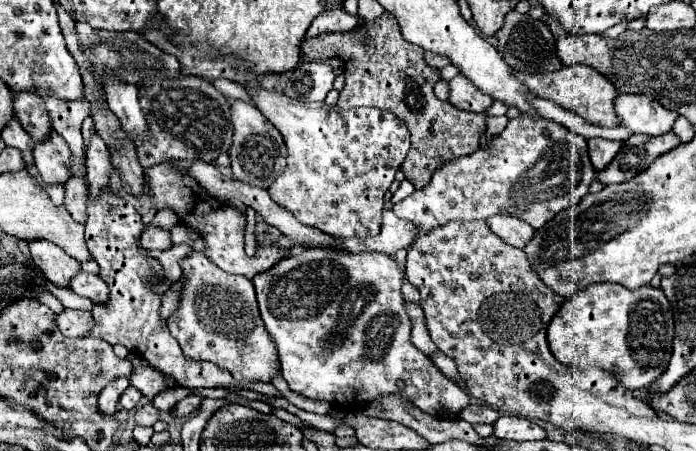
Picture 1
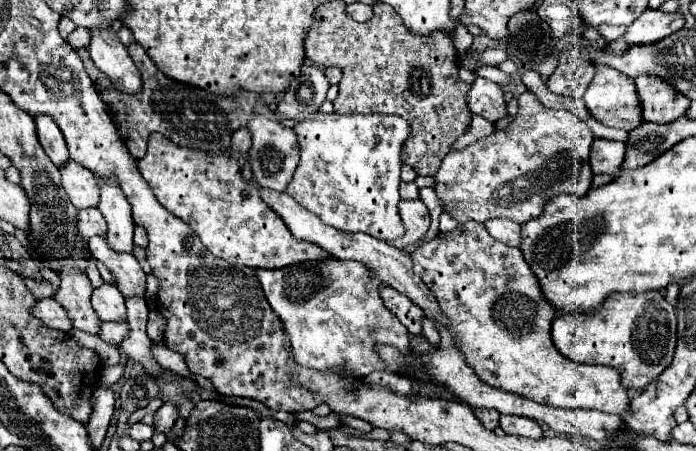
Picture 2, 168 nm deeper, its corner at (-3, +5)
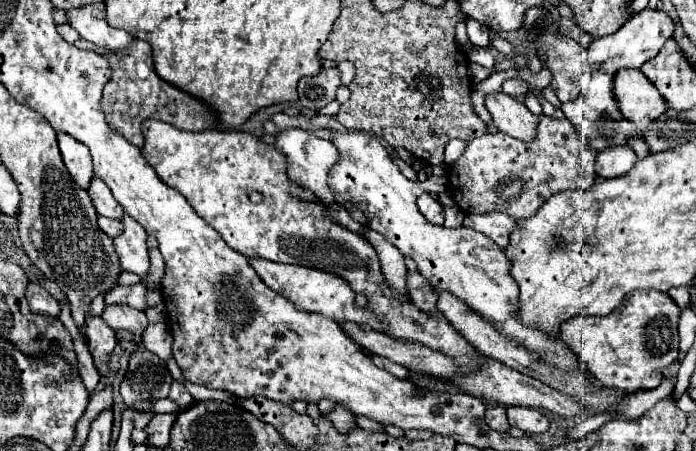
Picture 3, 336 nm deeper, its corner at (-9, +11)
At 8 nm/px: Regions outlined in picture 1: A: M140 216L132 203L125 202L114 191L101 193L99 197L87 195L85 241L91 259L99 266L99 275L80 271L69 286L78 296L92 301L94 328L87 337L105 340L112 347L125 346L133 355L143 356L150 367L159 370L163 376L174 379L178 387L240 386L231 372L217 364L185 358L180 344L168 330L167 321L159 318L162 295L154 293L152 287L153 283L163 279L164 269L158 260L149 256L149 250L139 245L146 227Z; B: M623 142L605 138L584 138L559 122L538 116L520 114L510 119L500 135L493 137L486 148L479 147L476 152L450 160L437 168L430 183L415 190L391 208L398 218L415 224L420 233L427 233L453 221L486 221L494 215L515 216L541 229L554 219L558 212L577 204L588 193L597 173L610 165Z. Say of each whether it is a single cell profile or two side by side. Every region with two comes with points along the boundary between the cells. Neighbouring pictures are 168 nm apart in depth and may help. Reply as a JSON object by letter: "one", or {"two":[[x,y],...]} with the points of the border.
{"A":{"two":[[99,275],[109,289],[109,296],[105,303],[93,305]]},"B":{"two":[[587,139],[588,157],[596,173]]}}

